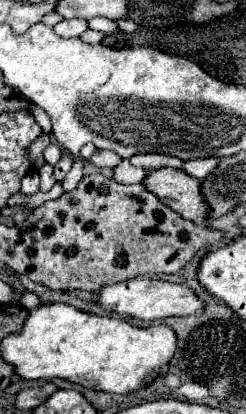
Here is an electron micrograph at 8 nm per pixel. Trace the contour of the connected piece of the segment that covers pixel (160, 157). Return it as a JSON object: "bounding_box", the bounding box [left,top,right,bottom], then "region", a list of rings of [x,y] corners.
{"bounding_box":[130,154,184,170],"region":[[[136,154],[134,158],[130,158],[132,166],[140,166],[146,170],[158,170],[158,168],[182,168],[184,160],[174,158],[174,156],[166,156],[166,154]]]}

